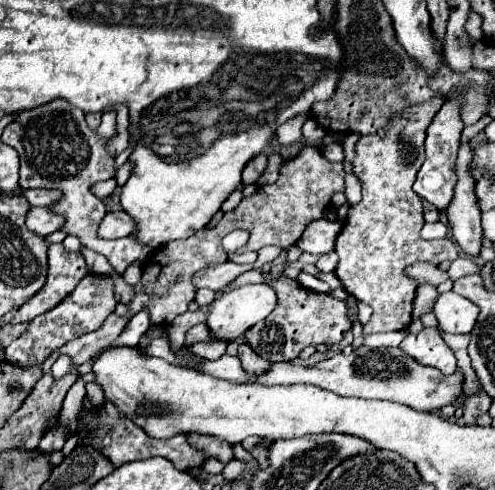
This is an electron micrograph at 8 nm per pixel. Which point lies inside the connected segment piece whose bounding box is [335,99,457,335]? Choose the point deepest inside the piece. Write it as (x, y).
(380, 237)

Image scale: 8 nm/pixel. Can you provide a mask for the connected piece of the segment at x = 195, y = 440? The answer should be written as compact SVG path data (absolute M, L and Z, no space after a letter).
M191 433L189 435L189 443L197 449L207 451L207 457L217 457L223 463L229 463L235 453L233 453L233 445L219 439L219 437L211 437L211 435L199 435L199 433Z

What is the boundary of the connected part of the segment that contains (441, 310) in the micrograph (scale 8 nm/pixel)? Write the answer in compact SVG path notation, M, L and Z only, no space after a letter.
M453 291L441 293L435 299L433 311L445 333L469 333L479 317L479 307Z

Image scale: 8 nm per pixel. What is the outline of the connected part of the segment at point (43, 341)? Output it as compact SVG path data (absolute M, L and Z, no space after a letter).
M97 273L85 275L77 283L77 287L67 295L67 299L63 299L51 311L35 317L29 323L29 329L5 349L7 361L17 363L19 367L31 367L33 363L43 365L45 357L53 349L57 349L59 345L63 345L63 343L67 343L67 341L71 341L75 337L81 337L85 333L97 331L103 325L103 321L115 311L115 305L117 303L113 299L113 279L111 279L111 275L97 275Z

